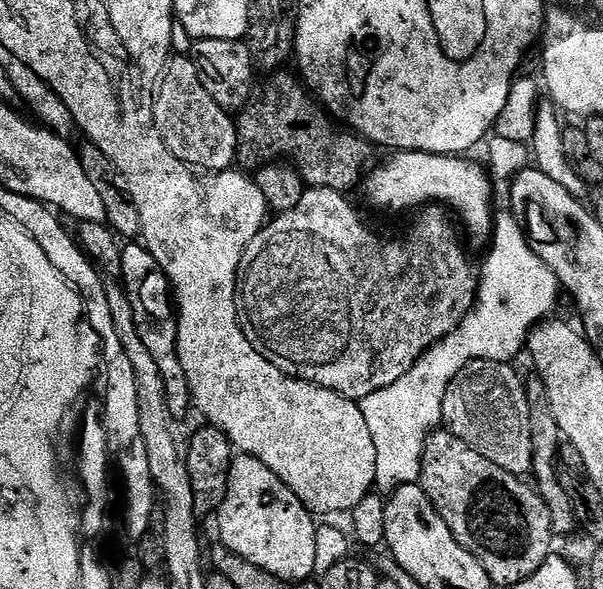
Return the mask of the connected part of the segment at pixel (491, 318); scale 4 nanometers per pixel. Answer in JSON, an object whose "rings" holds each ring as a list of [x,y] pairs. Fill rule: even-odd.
{"rings":[[[505,210],[501,216],[499,213],[495,217],[490,243],[492,249],[488,252],[488,261],[485,262],[484,269],[479,269],[478,272],[476,305],[466,319],[449,336],[442,338],[431,350],[422,354],[422,358],[414,362],[412,369],[402,374],[402,378],[398,378],[398,382],[359,401],[362,414],[366,418],[366,426],[370,426],[370,438],[374,438],[374,450],[378,454],[375,487],[381,493],[391,494],[402,486],[419,481],[424,447],[428,437],[441,427],[444,418],[442,402],[456,375],[475,360],[493,360],[503,364],[515,361],[515,356],[525,351],[532,329],[555,313],[552,311],[556,308],[556,299],[562,296],[561,286],[546,262],[542,262],[542,258],[534,254],[521,221],[511,211]]]}

